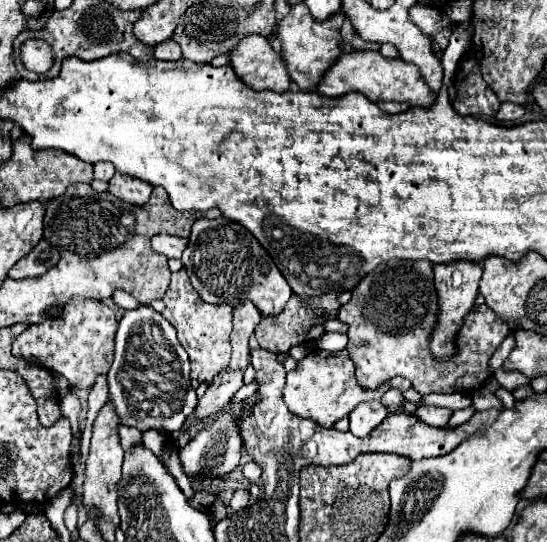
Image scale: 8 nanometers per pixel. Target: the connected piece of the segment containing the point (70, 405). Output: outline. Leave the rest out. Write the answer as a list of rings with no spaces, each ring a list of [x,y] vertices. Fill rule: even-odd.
[[[67,392],[67,396],[65,396],[65,398],[61,398],[59,408],[61,408],[61,414],[63,414],[63,416],[67,416],[67,418],[71,420],[71,428],[73,428],[73,446],[71,446],[71,452],[75,452],[75,436],[79,434],[79,430],[77,430],[77,428],[79,428],[77,414],[79,414],[79,410],[81,410],[77,396],[75,396],[73,392]]]

